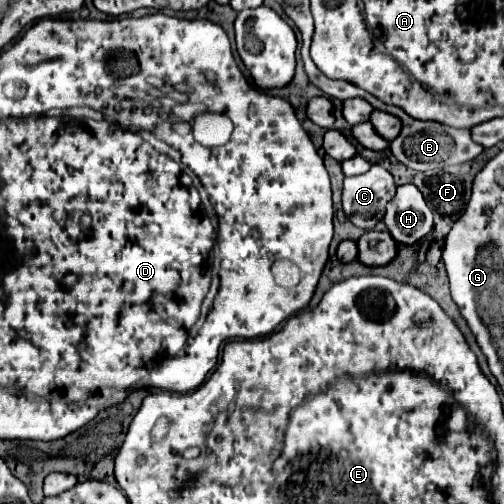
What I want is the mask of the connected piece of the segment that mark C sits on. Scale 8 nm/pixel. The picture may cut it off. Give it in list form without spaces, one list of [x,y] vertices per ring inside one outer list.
[[[374,164],[368,172],[360,176],[344,178],[344,214],[354,226],[362,230],[372,230],[382,220],[384,208],[388,200],[392,200],[394,192],[396,184],[392,174],[380,164]]]

